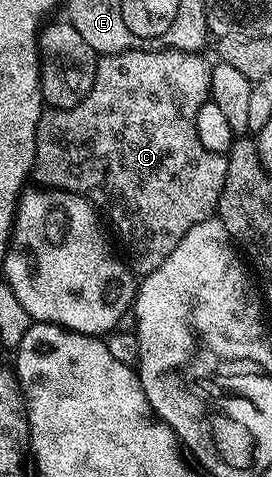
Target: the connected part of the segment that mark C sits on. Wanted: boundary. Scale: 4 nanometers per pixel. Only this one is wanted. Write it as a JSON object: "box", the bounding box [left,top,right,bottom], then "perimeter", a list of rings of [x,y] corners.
{"box":[34,49,228,275],"perimeter":[[[125,49],[122,53],[108,53],[98,58],[98,66],[96,67],[96,79],[92,83],[92,91],[88,91],[86,98],[76,107],[71,109],[52,109],[47,108],[42,114],[42,118],[38,120],[36,127],[36,155],[34,163],[36,166],[36,177],[38,177],[43,186],[54,189],[69,190],[76,193],[80,197],[85,197],[95,210],[107,213],[114,220],[114,229],[118,232],[120,240],[126,244],[126,249],[130,252],[129,260],[136,266],[137,272],[145,275],[150,273],[156,267],[160,267],[160,263],[164,263],[164,259],[168,259],[168,255],[172,255],[172,251],[176,251],[176,247],[180,243],[180,239],[184,239],[184,235],[188,235],[188,231],[192,231],[192,227],[196,227],[196,223],[204,223],[211,220],[218,212],[218,200],[220,199],[220,191],[224,191],[224,175],[228,175],[228,163],[223,154],[216,151],[208,151],[208,147],[204,147],[204,143],[200,143],[200,135],[196,135],[196,111],[200,111],[200,107],[208,100],[210,95],[210,71],[211,62],[206,62],[202,58],[203,54],[198,51],[189,49]]]}

